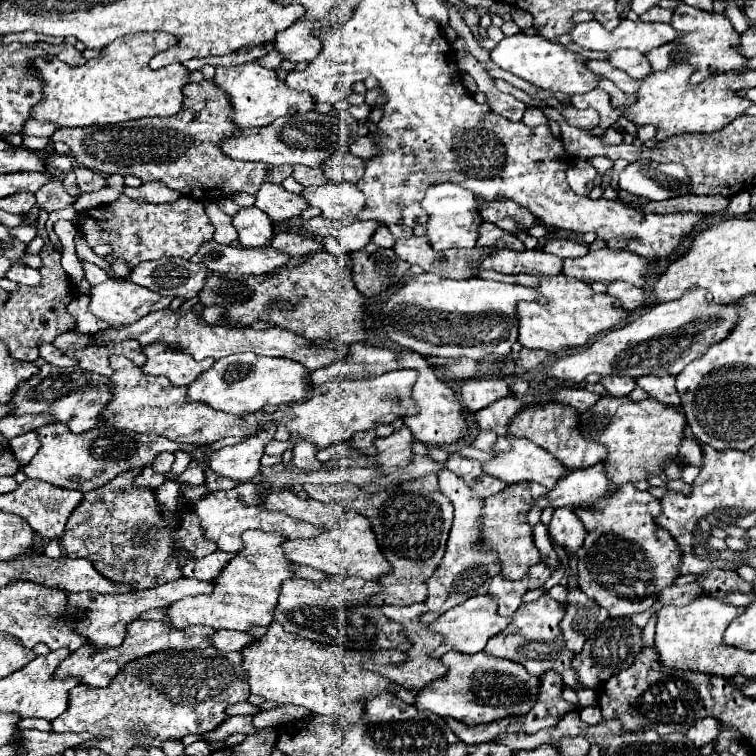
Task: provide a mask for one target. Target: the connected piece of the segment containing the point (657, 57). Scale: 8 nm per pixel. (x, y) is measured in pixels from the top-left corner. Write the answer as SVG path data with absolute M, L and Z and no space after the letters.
M679 3L677 11L673 13L671 27L675 27L677 31L683 31L685 35L667 43L667 45L661 45L661 47L653 49L651 53L645 53L653 71L663 71L663 69L669 69L671 65L687 63L687 65L695 67L691 79L693 79L693 83L697 83L697 81L707 79L709 75L745 67L747 59L743 55L739 55L737 51L733 51L733 45L739 43L739 33L731 27L731 23L725 15L707 13L707 11L701 11L701 9L689 7L685 3Z

